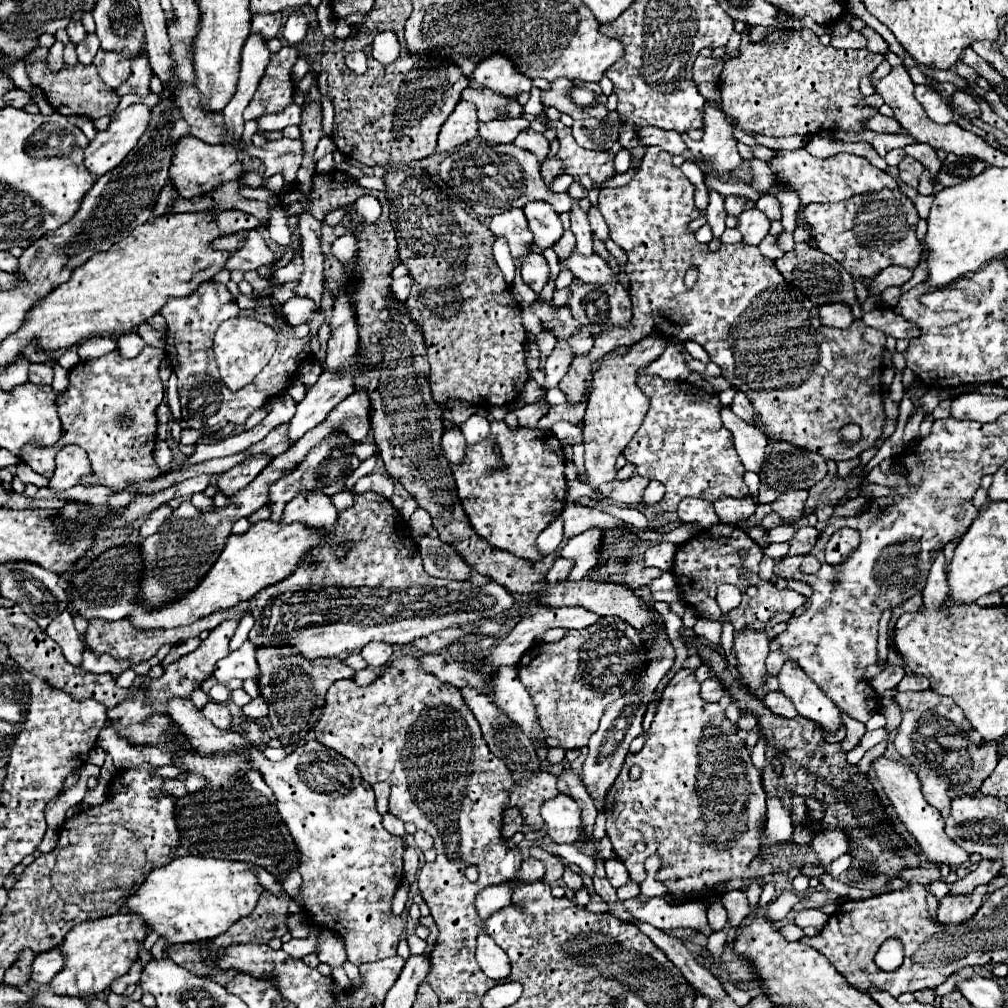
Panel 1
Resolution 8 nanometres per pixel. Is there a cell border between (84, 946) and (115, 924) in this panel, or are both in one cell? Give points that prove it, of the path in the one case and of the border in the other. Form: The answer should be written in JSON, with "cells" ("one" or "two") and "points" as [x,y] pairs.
{"cells":"one","points":[[99,935]]}

